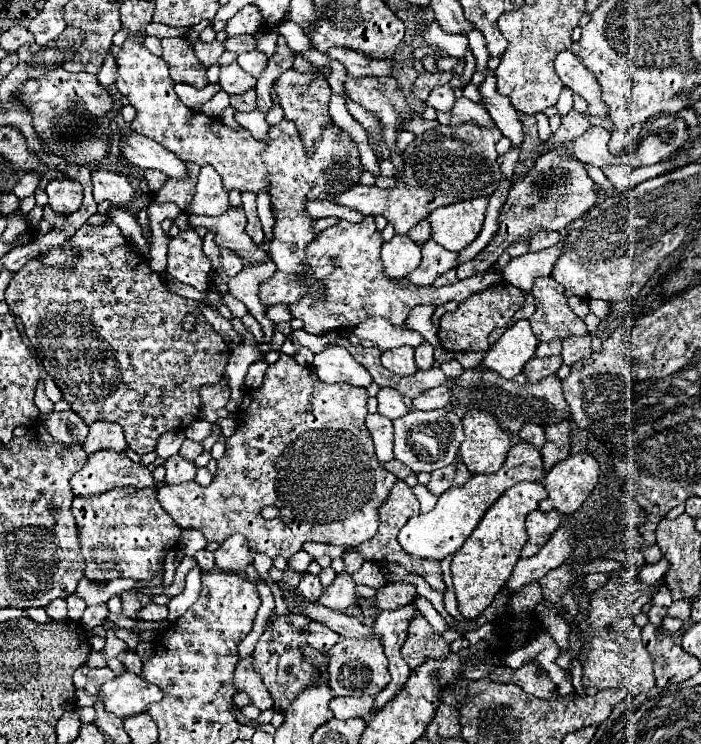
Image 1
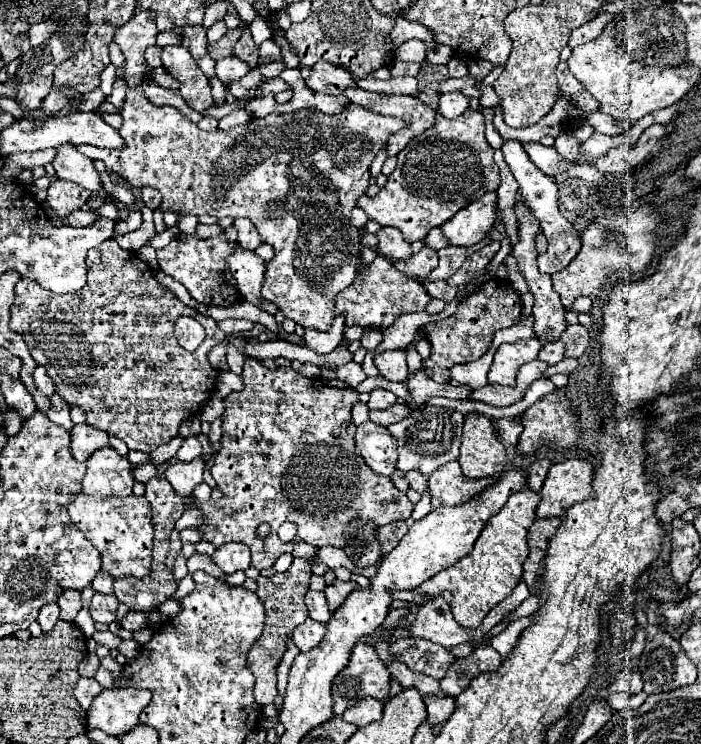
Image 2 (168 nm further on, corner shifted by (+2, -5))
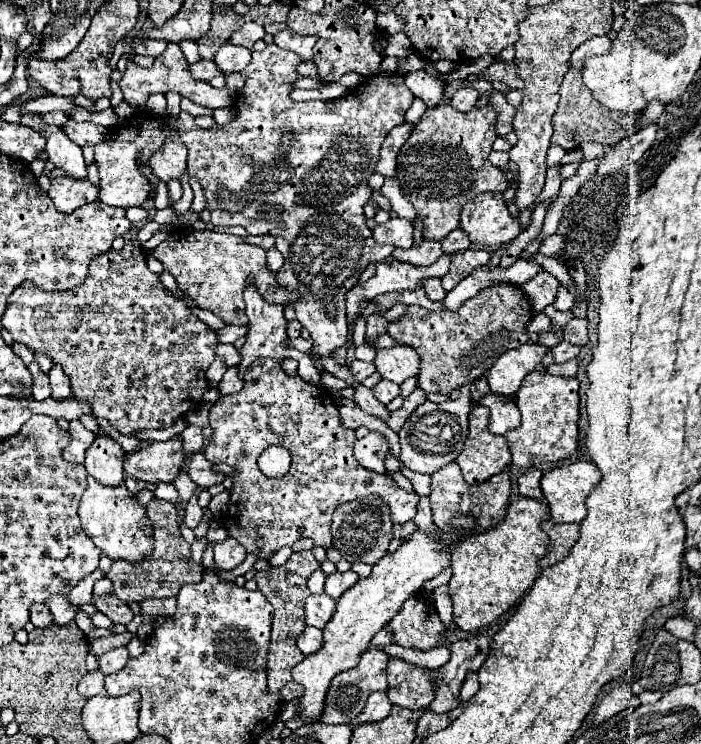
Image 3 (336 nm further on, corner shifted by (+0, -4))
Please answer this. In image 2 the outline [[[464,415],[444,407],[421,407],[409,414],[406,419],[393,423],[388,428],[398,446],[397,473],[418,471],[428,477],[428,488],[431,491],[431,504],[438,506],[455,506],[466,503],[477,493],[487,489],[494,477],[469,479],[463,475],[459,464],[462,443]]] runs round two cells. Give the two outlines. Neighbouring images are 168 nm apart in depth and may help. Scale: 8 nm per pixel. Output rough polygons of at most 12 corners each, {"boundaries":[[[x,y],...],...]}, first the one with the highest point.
{"boundaries":[[[421,407],[388,428],[397,473],[429,477],[460,455],[464,415]],[[459,460],[428,477],[431,504],[455,506],[487,489],[494,477],[469,479]]]}

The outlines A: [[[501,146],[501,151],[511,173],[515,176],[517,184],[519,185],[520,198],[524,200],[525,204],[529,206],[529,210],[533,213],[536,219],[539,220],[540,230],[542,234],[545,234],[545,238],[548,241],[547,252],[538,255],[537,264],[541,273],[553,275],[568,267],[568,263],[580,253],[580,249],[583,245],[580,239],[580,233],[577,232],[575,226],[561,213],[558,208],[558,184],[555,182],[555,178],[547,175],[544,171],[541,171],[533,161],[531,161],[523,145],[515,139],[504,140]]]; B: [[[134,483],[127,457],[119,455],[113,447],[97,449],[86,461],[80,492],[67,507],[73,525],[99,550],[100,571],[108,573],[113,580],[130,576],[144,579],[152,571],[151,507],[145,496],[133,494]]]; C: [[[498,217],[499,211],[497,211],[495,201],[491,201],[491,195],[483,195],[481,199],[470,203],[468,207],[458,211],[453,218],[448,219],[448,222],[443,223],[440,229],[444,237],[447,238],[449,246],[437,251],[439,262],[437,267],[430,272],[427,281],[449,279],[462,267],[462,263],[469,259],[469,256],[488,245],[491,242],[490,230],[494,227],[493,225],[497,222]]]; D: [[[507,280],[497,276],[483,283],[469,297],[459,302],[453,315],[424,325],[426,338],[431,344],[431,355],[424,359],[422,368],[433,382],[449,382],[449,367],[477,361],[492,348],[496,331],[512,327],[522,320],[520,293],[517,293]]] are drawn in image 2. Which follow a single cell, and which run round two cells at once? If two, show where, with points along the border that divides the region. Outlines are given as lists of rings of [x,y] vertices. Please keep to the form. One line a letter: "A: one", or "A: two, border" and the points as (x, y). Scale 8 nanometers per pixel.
A: one
B: two, border (79, 492), (96, 499), (132, 494)
C: two, border (489, 231), (479, 242), (470, 246), (449, 246)
D: one

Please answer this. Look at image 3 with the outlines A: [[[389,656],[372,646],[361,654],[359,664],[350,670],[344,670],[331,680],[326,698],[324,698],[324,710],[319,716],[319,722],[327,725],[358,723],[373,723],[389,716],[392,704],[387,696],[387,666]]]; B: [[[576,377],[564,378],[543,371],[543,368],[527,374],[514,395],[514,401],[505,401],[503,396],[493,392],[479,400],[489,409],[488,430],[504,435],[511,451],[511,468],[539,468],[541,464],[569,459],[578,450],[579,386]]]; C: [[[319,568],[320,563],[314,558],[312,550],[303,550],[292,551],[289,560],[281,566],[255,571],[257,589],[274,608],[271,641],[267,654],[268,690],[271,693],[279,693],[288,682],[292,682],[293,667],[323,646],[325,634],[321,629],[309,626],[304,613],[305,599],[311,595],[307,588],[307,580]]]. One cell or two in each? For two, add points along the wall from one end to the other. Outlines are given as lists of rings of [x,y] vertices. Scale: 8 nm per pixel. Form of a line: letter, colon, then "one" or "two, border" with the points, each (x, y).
A: two, border (385, 691), (375, 690), (367, 698), (362, 710), (355, 719), (357, 723)
B: two, border (514, 401), (520, 412), (520, 422), (504, 435)
C: two, border (308, 625), (296, 639), (298, 649), (305, 656)

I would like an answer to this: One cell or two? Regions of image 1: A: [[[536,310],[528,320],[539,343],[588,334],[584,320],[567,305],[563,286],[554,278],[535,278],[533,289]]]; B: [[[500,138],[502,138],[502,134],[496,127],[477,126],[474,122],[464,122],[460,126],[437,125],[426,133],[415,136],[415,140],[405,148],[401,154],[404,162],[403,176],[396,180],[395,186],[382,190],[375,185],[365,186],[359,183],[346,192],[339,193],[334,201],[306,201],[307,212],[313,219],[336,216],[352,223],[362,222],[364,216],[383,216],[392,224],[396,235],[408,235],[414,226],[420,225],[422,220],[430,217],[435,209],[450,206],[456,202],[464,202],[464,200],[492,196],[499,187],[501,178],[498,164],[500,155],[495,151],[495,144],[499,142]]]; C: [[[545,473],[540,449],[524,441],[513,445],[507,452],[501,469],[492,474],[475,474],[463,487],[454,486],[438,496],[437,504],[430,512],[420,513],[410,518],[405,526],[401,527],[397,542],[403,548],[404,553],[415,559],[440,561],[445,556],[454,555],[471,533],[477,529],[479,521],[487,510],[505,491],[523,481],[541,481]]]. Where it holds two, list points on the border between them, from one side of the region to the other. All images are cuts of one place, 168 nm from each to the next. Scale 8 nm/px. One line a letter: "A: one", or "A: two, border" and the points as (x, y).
A: one
B: two, border (334, 201), (356, 209), (363, 216)
C: one

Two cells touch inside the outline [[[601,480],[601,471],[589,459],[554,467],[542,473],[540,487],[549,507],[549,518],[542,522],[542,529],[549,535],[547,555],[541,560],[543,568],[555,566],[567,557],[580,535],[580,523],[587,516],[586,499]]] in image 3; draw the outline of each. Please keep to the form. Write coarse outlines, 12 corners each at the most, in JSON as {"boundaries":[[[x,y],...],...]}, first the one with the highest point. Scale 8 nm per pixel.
{"boundaries":[[[589,459],[542,473],[557,524],[581,523],[601,480]],[[548,518],[549,535],[543,568],[567,557],[580,535],[580,523],[557,524]]]}

